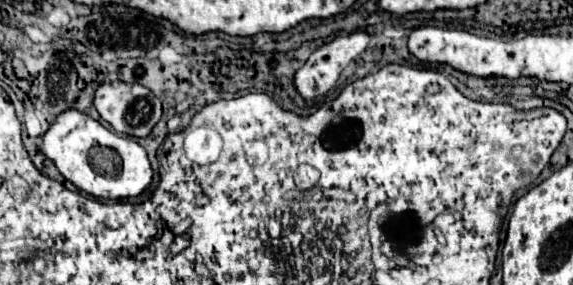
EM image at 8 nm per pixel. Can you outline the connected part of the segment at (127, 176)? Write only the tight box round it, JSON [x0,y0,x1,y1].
[39,108,151,198]

